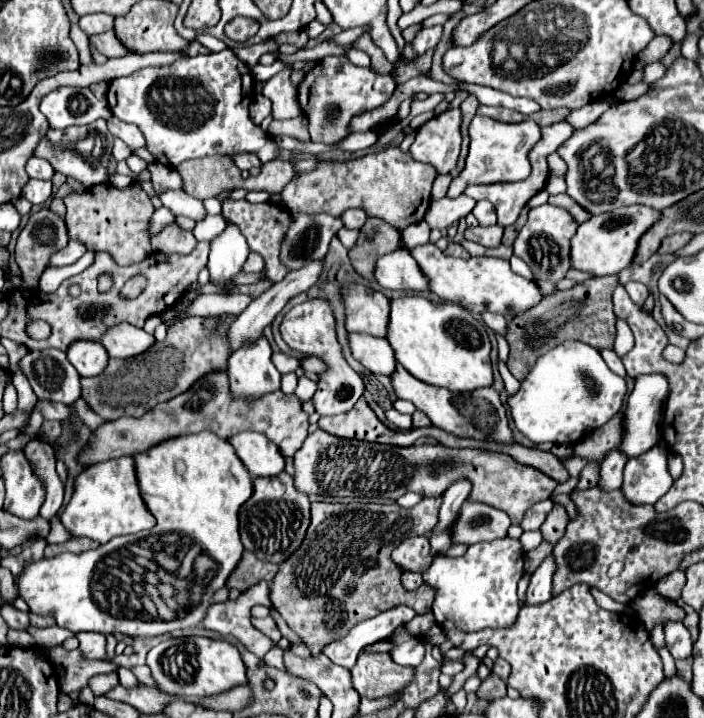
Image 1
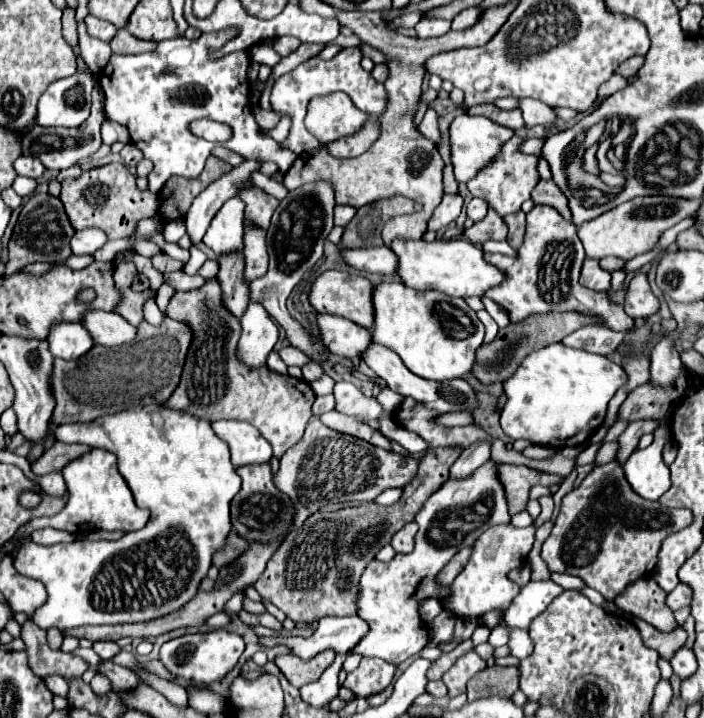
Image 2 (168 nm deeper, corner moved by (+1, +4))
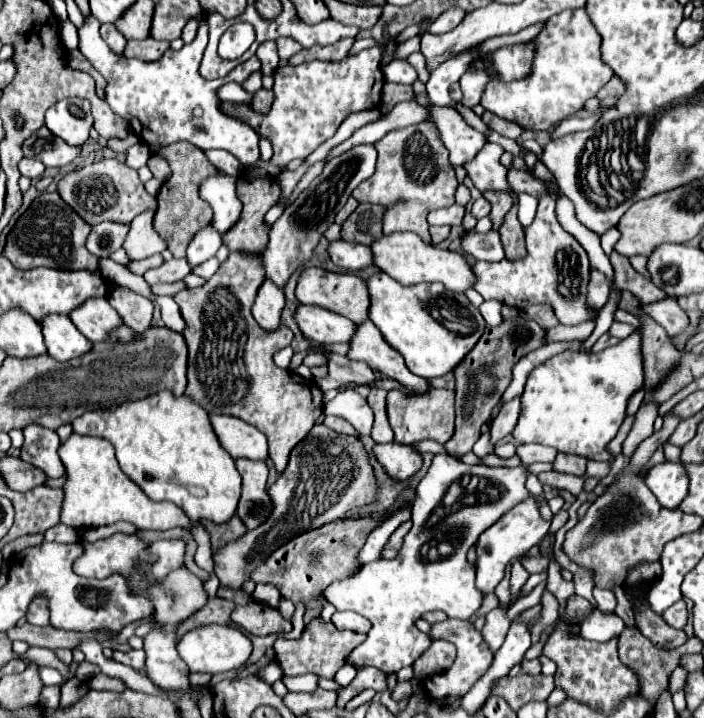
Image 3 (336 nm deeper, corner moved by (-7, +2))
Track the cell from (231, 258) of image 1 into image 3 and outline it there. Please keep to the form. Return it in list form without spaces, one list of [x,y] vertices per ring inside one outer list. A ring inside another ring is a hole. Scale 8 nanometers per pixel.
[[[226,174],[208,178],[200,186],[200,198],[204,198],[212,206],[212,226],[220,234],[226,234],[240,220],[242,204],[236,196],[236,178]]]

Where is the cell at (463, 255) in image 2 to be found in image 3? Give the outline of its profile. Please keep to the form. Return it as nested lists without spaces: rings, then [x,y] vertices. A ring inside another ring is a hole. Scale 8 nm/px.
[[[394,232],[394,234],[382,236],[370,248],[372,248],[372,254],[376,256],[376,266],[406,286],[416,286],[422,282],[442,282],[452,292],[466,292],[468,288],[474,288],[474,284],[478,282],[478,276],[474,274],[472,264],[462,252],[442,250],[432,244],[424,244],[420,236],[414,232]]]

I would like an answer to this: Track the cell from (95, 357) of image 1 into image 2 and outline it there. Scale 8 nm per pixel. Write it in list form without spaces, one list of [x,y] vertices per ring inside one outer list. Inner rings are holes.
[[[56,322],[46,338],[52,356],[62,360],[76,360],[86,354],[94,342],[80,322]]]

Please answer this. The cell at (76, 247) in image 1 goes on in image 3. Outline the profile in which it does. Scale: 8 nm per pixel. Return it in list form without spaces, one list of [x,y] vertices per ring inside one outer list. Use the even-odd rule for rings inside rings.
[[[100,222],[100,224],[92,226],[86,248],[98,258],[110,256],[118,248],[122,248],[122,242],[124,242],[126,234],[128,234],[128,226],[124,226],[124,224]]]

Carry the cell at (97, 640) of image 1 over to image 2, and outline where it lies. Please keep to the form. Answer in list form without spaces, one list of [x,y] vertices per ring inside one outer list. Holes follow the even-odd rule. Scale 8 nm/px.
[[[96,642],[94,644],[94,652],[102,658],[102,660],[112,660],[118,652],[120,652],[120,646],[116,642]]]

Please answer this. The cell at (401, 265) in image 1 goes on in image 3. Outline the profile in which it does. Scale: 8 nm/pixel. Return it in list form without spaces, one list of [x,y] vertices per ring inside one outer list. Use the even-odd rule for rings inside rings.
[[[346,240],[330,242],[328,254],[332,262],[344,270],[362,270],[368,266],[374,266],[374,254],[370,246],[364,246],[364,244],[352,244]]]

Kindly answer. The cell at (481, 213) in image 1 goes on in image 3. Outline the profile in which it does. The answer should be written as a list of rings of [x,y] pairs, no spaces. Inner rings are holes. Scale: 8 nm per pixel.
[[[482,196],[482,198],[478,198],[474,204],[472,204],[472,216],[474,218],[484,218],[484,216],[488,216],[490,214],[490,202]]]

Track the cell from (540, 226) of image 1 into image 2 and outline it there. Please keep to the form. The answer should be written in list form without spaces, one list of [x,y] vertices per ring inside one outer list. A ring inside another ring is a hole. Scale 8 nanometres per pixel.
[[[534,206],[526,214],[526,234],[524,244],[516,257],[484,252],[487,262],[494,262],[508,274],[496,290],[488,290],[486,298],[492,298],[496,304],[504,306],[512,322],[520,322],[530,314],[548,314],[548,312],[578,312],[600,318],[600,326],[626,332],[634,328],[634,320],[624,312],[622,306],[616,306],[608,300],[606,292],[594,292],[580,284],[580,270],[584,262],[584,246],[576,234],[576,226],[552,208],[552,206]]]

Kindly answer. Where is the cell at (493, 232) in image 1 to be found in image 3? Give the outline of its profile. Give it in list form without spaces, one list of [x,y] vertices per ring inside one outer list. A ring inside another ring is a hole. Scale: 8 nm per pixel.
[[[486,192],[484,198],[490,200],[490,204],[492,204],[492,212],[490,212],[492,230],[500,230],[506,212],[512,208],[512,198],[504,196],[504,192]]]

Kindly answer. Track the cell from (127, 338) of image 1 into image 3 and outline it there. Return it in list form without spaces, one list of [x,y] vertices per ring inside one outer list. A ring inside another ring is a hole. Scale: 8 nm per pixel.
[[[92,298],[84,302],[84,306],[76,308],[70,314],[70,320],[94,344],[106,342],[110,338],[110,332],[124,324],[120,314],[108,304],[106,298]]]

